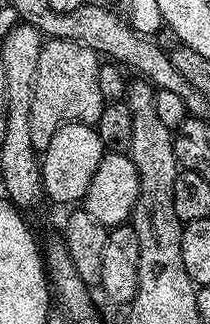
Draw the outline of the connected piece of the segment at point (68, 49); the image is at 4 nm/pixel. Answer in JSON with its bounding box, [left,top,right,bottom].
[30,39,105,152]

